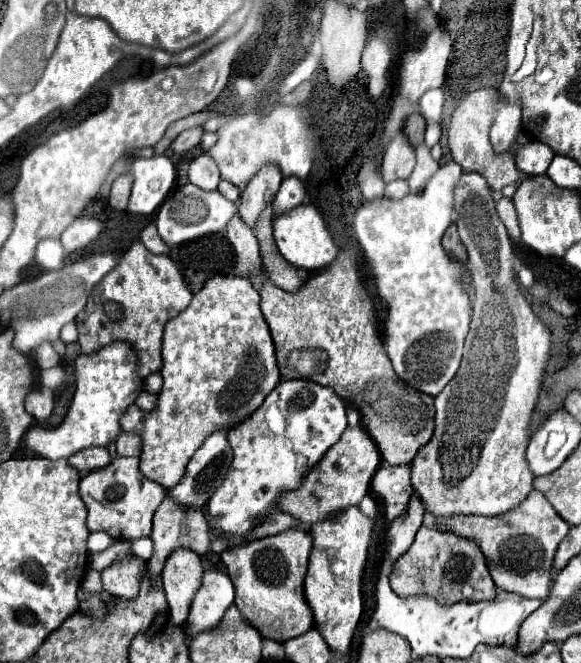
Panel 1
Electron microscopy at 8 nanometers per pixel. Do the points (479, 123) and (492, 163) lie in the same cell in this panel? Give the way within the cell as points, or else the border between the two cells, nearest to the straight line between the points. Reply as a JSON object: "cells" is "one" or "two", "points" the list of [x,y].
{"cells":"one","points":[[484,134],[490,162]]}

